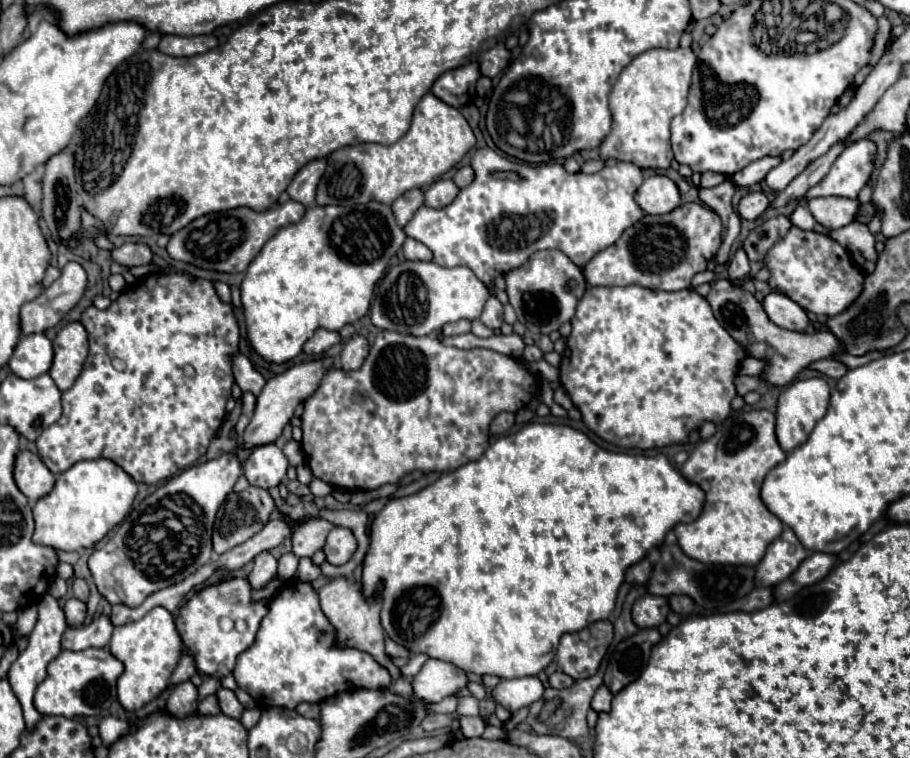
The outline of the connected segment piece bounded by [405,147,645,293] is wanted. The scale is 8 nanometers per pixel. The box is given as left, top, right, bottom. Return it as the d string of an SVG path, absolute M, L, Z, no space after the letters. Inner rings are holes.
M483 147L471 159L471 167L475 169L475 179L471 185L459 191L459 197L443 209L431 209L427 205L419 207L411 221L405 225L405 235L421 241L433 251L433 263L441 267L469 267L487 287L495 293L495 277L505 275L513 269L519 269L533 253L543 249L559 249L563 251L577 267L583 267L593 255L613 245L627 227L639 221L645 213L635 203L635 189L643 183L643 171L633 163L619 161L615 167L603 167L599 173L567 173L559 163L545 165L529 165L529 163L513 163L493 149ZM513 171L519 175L519 181L499 179L495 173Z

